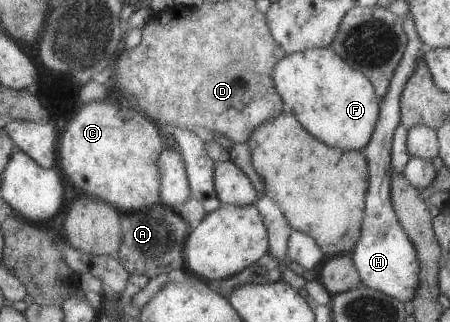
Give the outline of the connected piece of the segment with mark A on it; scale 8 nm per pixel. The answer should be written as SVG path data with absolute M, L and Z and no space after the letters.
M154 204L119 215L122 241L116 257L130 275L146 275L152 279L175 269L185 269L184 248L188 224L175 211L164 204Z

